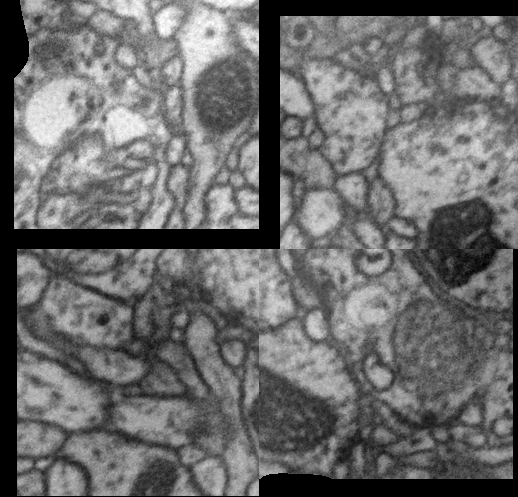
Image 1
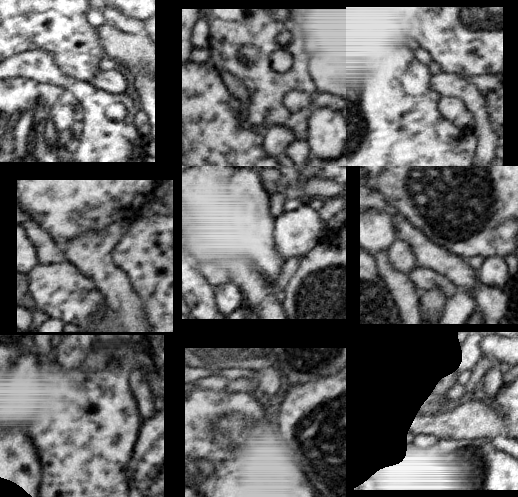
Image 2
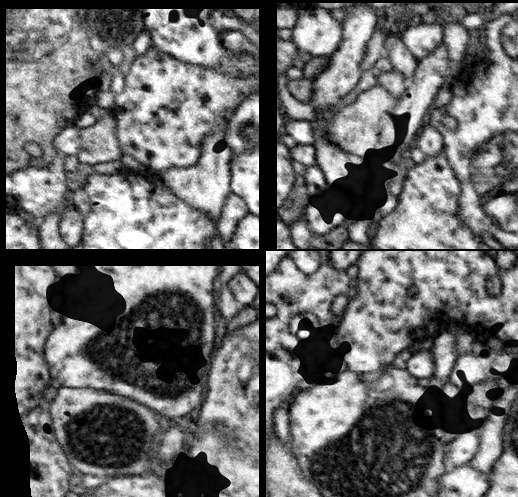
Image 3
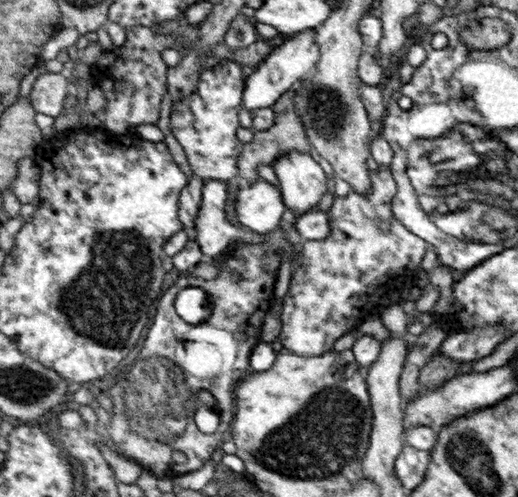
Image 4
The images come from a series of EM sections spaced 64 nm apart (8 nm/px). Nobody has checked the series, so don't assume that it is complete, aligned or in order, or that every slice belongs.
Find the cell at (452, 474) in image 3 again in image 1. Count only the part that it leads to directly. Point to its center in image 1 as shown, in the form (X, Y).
(209, 476)

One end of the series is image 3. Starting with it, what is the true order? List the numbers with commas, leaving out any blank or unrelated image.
3, 2, 4, 1

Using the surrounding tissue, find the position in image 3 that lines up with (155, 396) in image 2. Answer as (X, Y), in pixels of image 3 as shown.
(490, 267)

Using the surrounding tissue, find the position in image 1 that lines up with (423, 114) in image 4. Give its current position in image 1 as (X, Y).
(129, 116)

